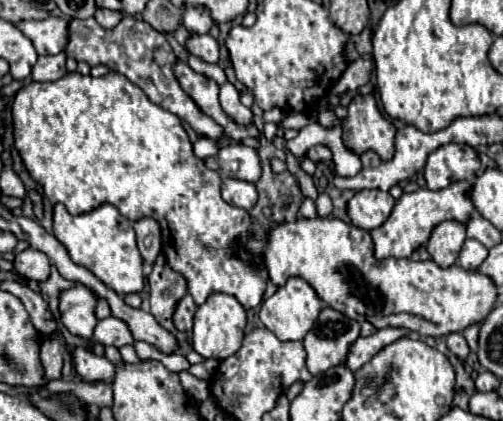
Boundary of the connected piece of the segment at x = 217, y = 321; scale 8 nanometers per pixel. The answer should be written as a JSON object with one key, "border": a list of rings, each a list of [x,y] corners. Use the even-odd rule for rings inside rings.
{"border":[[[211,294],[205,304],[201,304],[195,312],[195,326],[193,326],[193,350],[203,358],[225,360],[235,354],[243,342],[243,330],[247,324],[245,308],[237,302],[235,296],[229,294]]]}

